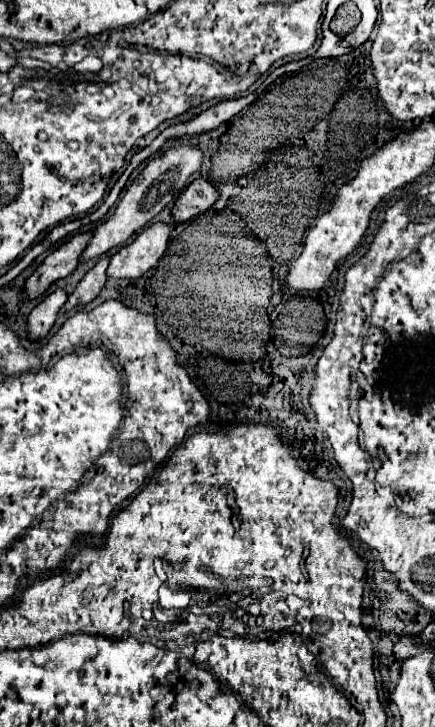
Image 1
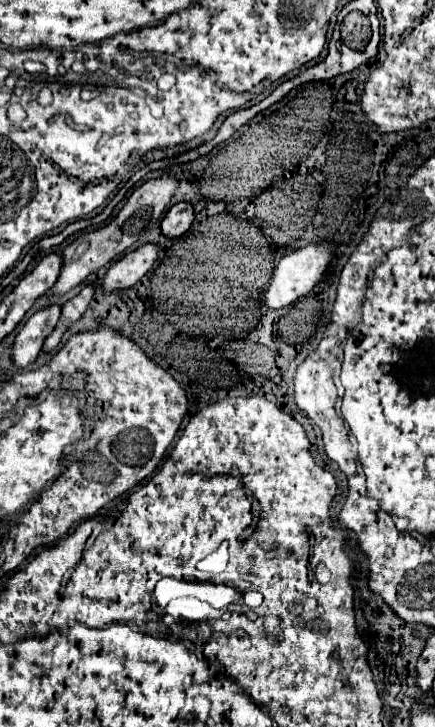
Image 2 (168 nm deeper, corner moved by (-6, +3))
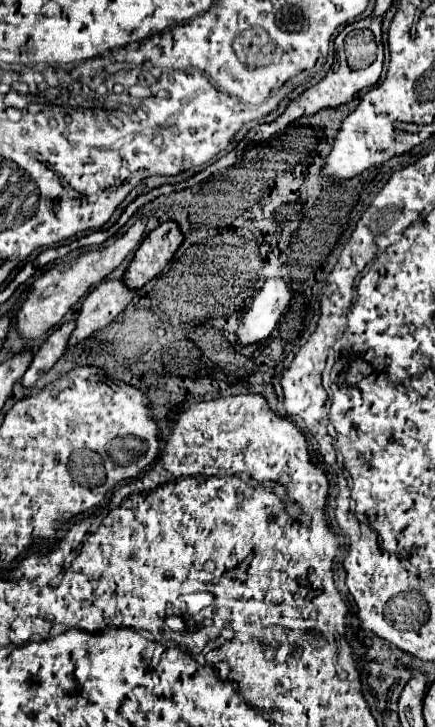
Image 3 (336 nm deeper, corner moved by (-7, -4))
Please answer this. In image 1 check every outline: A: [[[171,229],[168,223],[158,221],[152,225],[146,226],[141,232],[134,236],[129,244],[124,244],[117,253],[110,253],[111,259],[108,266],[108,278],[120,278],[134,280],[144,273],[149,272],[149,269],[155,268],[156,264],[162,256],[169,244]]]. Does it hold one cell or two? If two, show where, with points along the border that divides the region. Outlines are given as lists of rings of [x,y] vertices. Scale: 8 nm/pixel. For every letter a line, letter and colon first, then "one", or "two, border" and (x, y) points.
A: one

